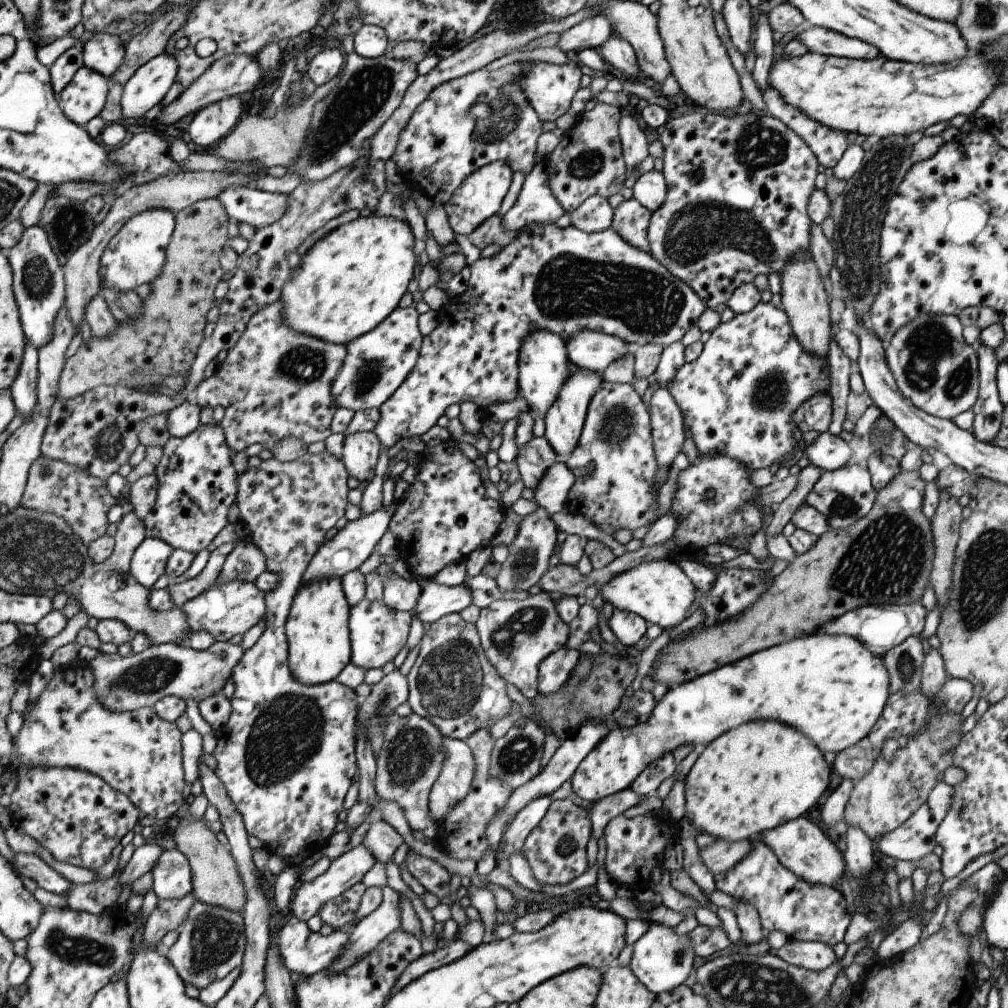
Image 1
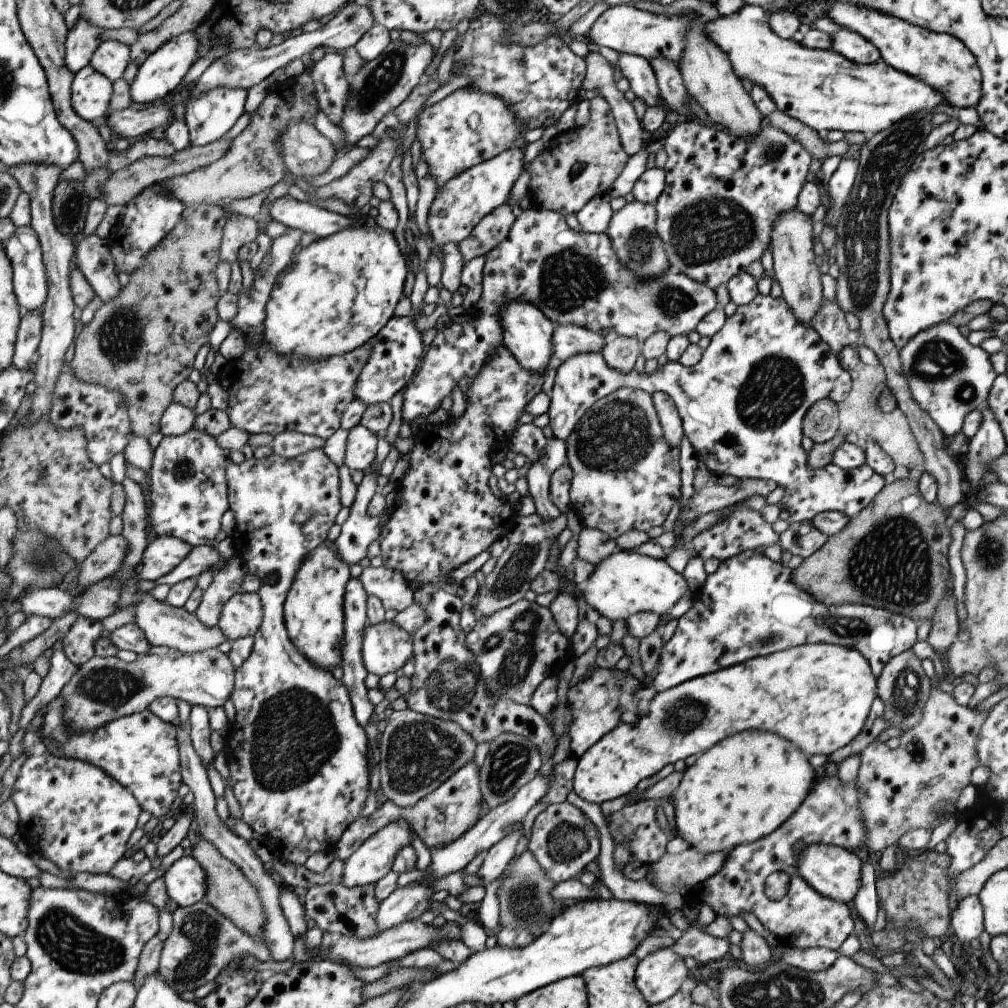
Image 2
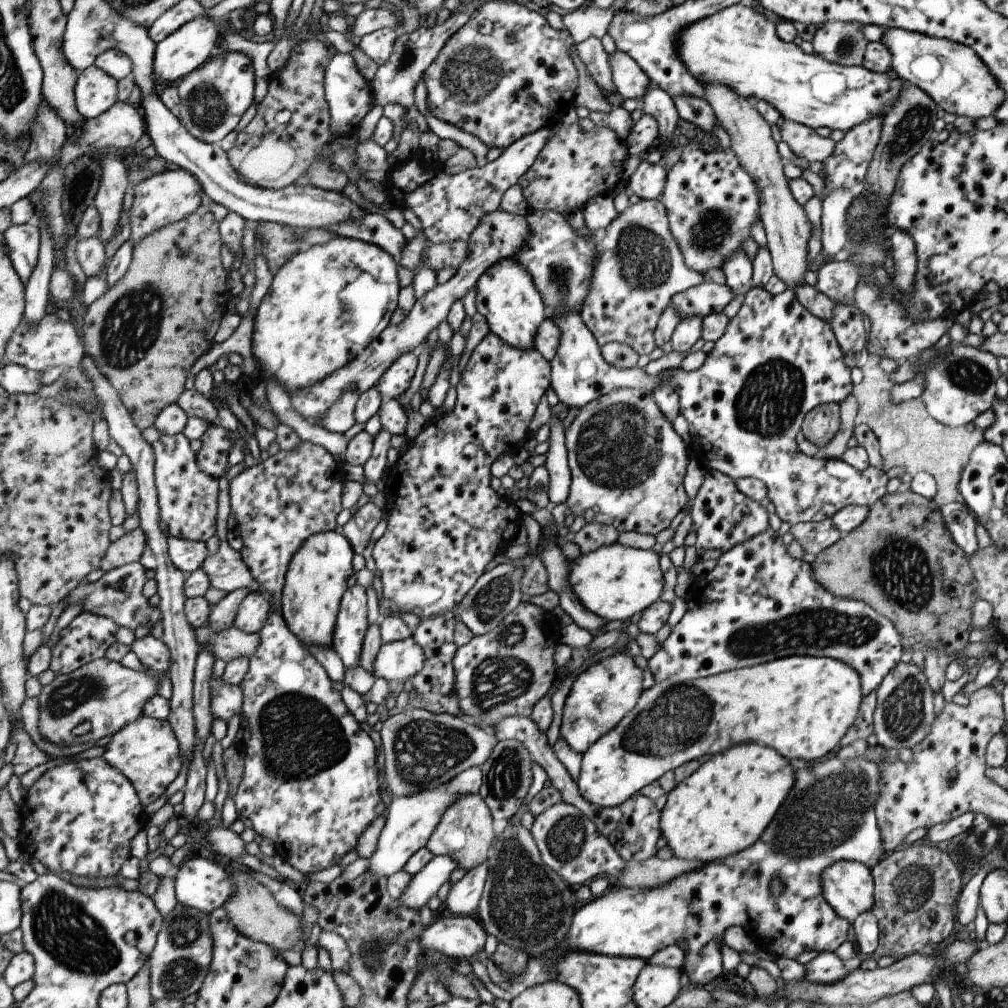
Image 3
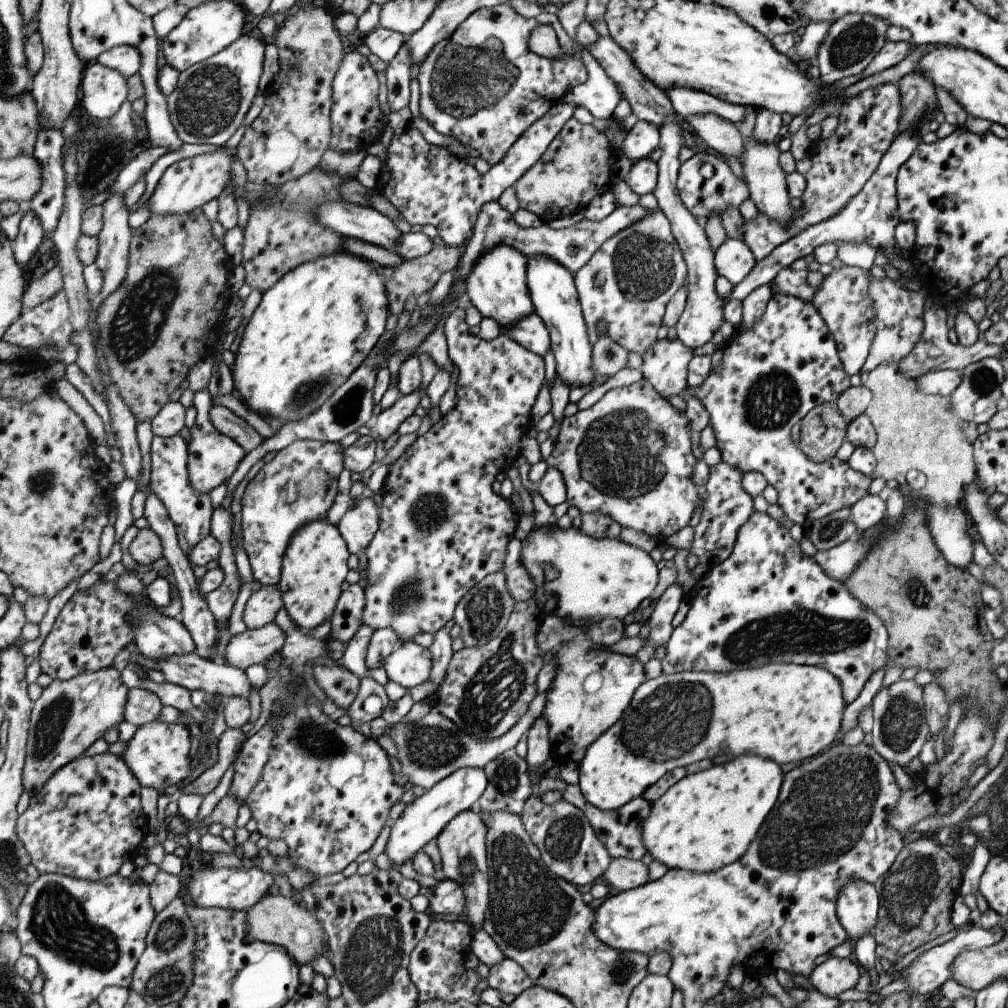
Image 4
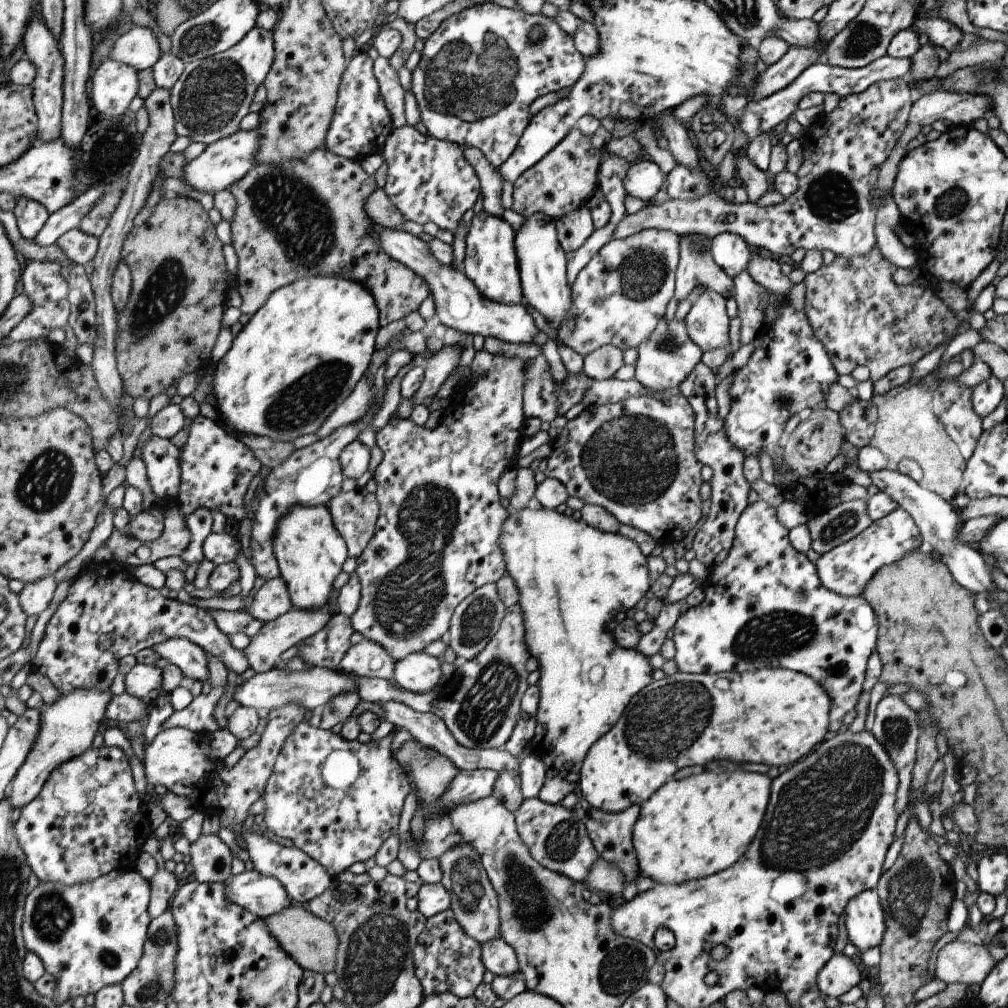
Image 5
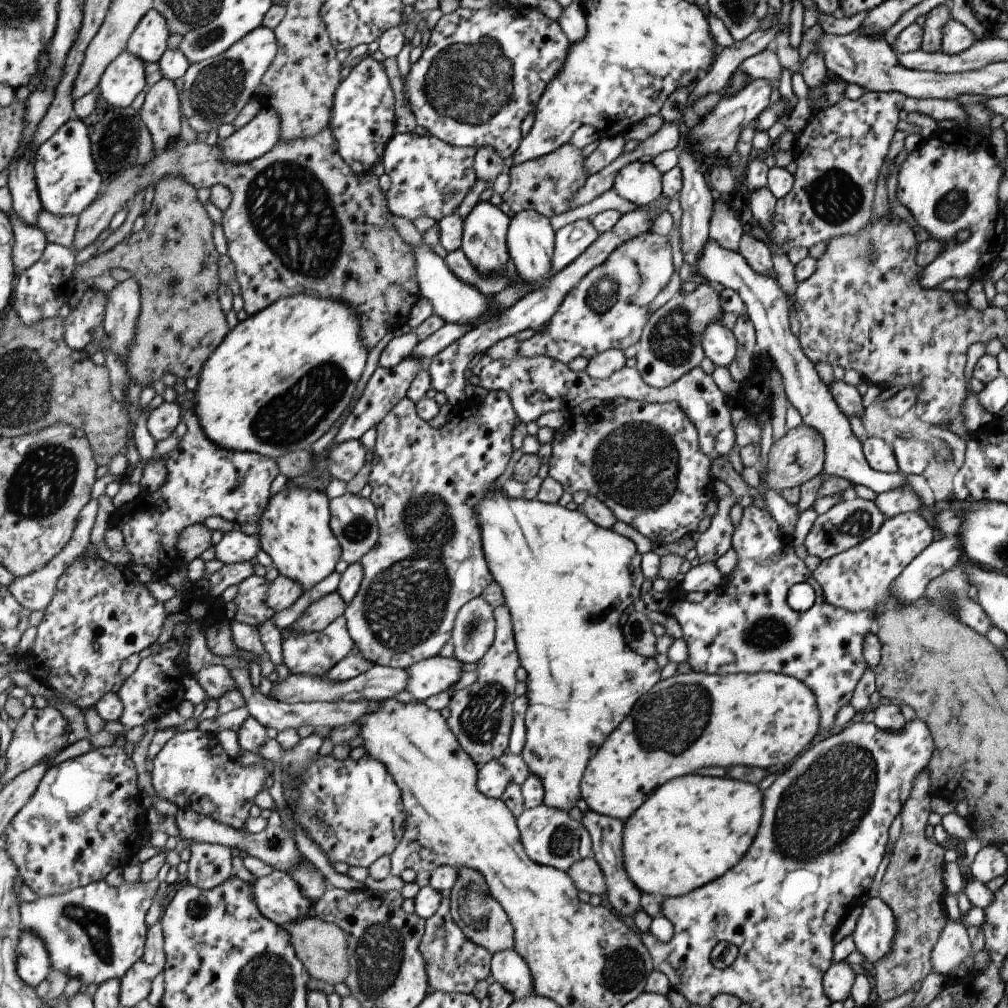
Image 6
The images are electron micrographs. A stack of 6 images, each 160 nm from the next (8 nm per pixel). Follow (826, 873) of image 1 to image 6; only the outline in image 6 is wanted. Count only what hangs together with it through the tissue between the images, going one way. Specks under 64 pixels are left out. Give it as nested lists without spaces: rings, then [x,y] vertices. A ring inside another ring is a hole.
[[[866,898],[852,931],[856,951],[871,967],[890,952],[896,924],[891,909],[879,898]]]

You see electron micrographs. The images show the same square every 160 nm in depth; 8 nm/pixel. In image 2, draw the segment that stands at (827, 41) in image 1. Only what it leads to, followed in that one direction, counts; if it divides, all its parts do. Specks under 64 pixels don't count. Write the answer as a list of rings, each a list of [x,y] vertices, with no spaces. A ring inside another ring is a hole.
[[[841,29],[830,33],[828,37],[831,37],[832,40],[832,48],[830,50],[844,56],[851,62],[871,64],[881,60],[878,48],[875,48],[860,34]]]

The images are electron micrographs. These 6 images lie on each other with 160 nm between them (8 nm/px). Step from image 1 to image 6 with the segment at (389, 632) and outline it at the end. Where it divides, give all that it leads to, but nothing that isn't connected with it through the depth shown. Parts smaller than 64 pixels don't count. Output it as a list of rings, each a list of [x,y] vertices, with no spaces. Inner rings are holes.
[[[437,655],[406,669],[408,679],[405,690],[411,694],[413,701],[424,702],[426,698],[448,691],[459,676],[461,676],[461,663],[453,657]]]

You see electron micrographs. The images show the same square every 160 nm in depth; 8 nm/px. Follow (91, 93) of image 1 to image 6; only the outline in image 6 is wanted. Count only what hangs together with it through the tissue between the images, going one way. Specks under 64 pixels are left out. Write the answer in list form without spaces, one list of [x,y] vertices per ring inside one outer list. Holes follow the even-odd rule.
[[[125,48],[110,62],[97,87],[111,106],[126,109],[145,85],[144,62]]]

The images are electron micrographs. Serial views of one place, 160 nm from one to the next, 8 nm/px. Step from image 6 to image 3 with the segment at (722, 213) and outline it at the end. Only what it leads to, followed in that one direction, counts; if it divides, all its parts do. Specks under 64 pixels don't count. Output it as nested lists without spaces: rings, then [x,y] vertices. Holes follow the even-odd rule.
[[[742,249],[733,251],[720,266],[725,278],[725,284],[735,295],[744,295],[752,288],[752,264],[750,258]]]

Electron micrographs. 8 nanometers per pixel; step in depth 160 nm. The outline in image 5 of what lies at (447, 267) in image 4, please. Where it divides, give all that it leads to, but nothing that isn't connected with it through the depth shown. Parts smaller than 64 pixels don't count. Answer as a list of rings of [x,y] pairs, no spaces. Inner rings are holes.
[[[325,147],[314,148],[311,152],[306,154],[303,159],[291,159],[277,165],[264,165],[263,163],[254,164],[238,181],[232,182],[228,189],[236,200],[235,210],[233,211],[232,221],[230,222],[231,229],[231,242],[230,245],[237,256],[236,265],[236,278],[233,288],[240,294],[241,305],[238,307],[243,314],[253,314],[259,310],[260,306],[265,304],[267,297],[274,290],[279,287],[291,284],[296,280],[302,278],[314,277],[315,275],[329,275],[335,277],[341,277],[342,279],[349,279],[350,281],[361,284],[366,291],[370,292],[375,303],[378,314],[378,326],[379,328],[393,322],[393,320],[399,320],[404,318],[417,310],[421,301],[428,295],[427,285],[419,278],[411,269],[403,266],[399,261],[388,257],[385,251],[382,249],[380,242],[378,241],[378,230],[372,227],[372,220],[368,217],[368,214],[364,211],[364,205],[370,194],[376,189],[376,182],[372,175],[367,175],[358,162],[340,157],[328,151]]]

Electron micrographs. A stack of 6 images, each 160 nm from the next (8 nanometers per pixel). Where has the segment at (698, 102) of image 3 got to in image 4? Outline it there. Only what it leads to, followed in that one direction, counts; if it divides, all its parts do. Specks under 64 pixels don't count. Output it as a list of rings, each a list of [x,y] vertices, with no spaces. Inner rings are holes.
[[[693,114],[684,120],[709,148],[739,161],[743,154],[743,142],[734,124],[721,120],[715,114],[697,114],[697,116]]]

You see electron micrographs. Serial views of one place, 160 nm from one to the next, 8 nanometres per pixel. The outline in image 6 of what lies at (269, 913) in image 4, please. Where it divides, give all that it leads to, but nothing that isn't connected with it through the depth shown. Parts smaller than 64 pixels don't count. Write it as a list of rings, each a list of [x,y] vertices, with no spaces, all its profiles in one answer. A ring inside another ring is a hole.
[[[310,913],[309,916],[303,917],[302,920],[293,921],[281,927],[289,933],[295,956],[304,966],[311,979],[332,986],[344,982],[348,973],[346,955],[348,938],[337,925],[325,922]]]

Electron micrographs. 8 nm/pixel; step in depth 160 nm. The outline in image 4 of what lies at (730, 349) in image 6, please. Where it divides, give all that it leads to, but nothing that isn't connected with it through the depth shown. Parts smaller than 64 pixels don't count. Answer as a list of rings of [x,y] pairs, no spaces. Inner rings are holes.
[[[675,112],[667,114],[663,118],[663,124],[657,126],[657,130],[659,134],[657,148],[661,151],[661,155],[656,162],[658,178],[653,196],[657,201],[657,207],[669,222],[671,233],[677,242],[687,270],[686,302],[684,310],[675,324],[675,334],[683,346],[693,349],[710,341],[715,328],[719,328],[719,322],[724,320],[721,310],[725,303],[718,298],[718,294],[714,290],[715,278],[718,275],[713,266],[714,253],[709,247],[703,225],[685,210],[676,192],[676,177],[680,166],[678,152],[683,146],[680,118]]]

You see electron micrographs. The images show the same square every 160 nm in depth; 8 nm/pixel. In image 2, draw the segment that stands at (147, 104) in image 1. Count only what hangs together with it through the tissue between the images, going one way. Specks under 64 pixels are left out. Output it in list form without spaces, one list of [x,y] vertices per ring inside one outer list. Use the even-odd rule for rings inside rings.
[[[193,31],[167,39],[140,64],[130,86],[130,97],[137,104],[153,104],[175,96],[178,84],[183,80],[192,62],[198,58],[200,44]]]

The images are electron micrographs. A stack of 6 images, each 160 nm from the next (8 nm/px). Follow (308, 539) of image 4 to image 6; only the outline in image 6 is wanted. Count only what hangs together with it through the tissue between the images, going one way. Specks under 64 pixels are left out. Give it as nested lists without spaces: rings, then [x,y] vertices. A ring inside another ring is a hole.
[[[287,485],[271,496],[257,522],[260,549],[271,558],[278,574],[299,583],[302,592],[331,574],[340,560],[340,546],[329,528],[329,517],[324,491]]]

